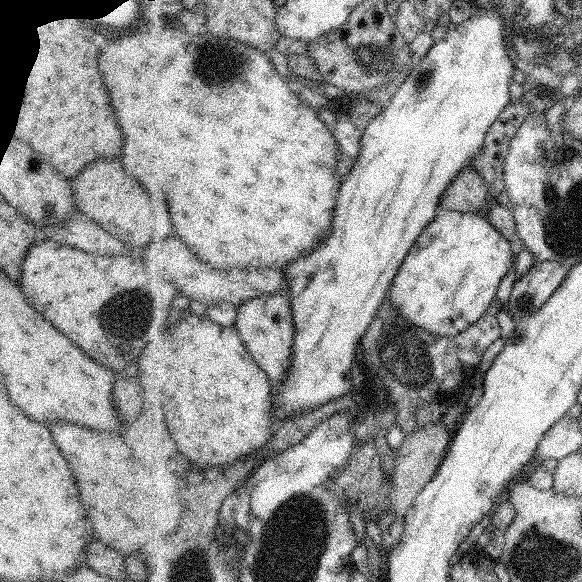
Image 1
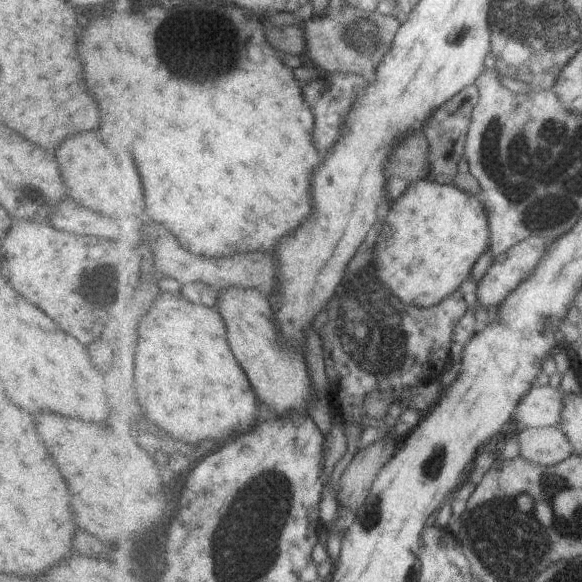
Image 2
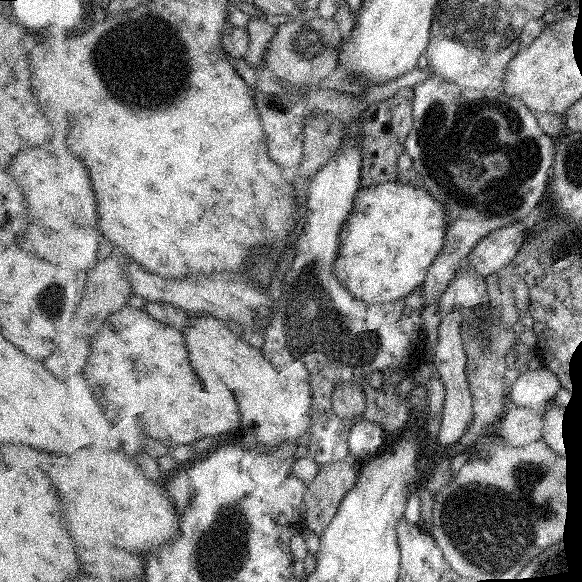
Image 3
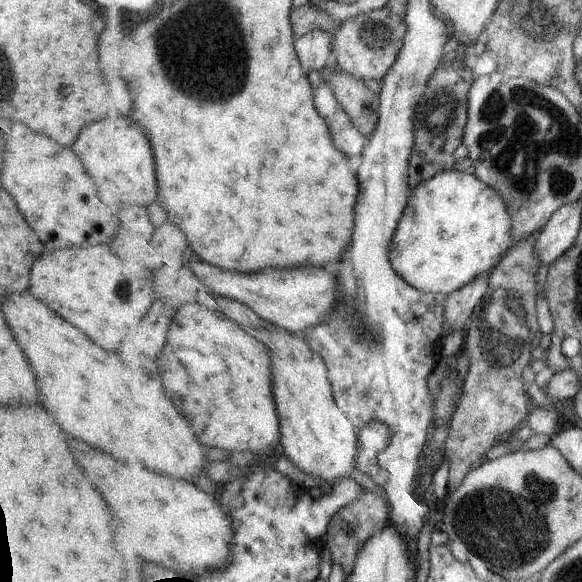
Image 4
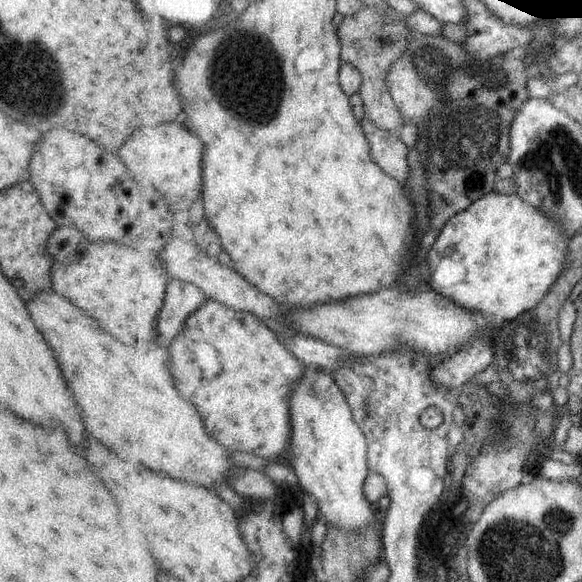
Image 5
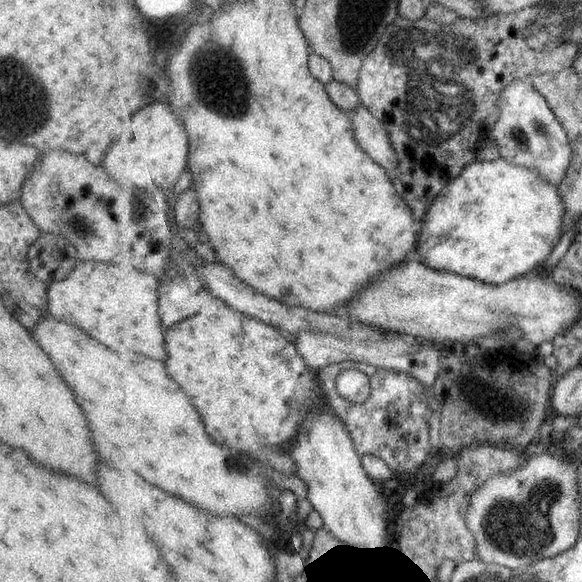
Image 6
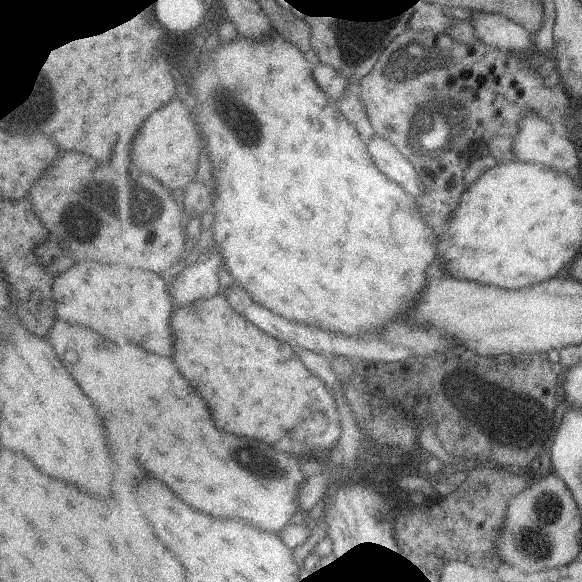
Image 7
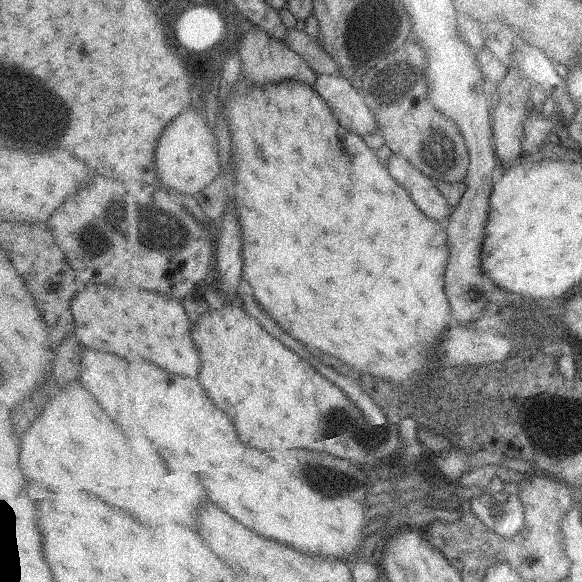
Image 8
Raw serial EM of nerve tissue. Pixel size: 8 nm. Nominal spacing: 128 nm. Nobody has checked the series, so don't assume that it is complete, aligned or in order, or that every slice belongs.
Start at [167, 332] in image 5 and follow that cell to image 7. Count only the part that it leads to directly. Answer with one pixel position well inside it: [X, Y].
[204, 280]

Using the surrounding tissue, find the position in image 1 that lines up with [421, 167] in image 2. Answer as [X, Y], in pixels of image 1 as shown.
[455, 192]

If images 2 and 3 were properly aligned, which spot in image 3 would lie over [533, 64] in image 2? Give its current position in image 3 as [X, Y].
[468, 62]

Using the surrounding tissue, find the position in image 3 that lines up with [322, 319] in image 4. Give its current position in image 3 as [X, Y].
[279, 333]

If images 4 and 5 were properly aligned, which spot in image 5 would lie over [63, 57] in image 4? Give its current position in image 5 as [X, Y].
[103, 63]

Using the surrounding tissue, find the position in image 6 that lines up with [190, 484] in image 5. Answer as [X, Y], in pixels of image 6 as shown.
[184, 490]

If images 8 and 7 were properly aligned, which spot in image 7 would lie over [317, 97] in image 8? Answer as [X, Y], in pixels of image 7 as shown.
[311, 86]

